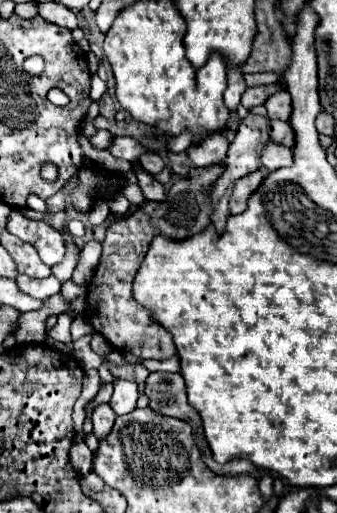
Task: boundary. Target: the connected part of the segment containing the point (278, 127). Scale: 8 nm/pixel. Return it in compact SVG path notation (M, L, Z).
M281 120L271 122L271 138L277 144L293 146L293 130L291 130L291 126L287 122L281 122Z

